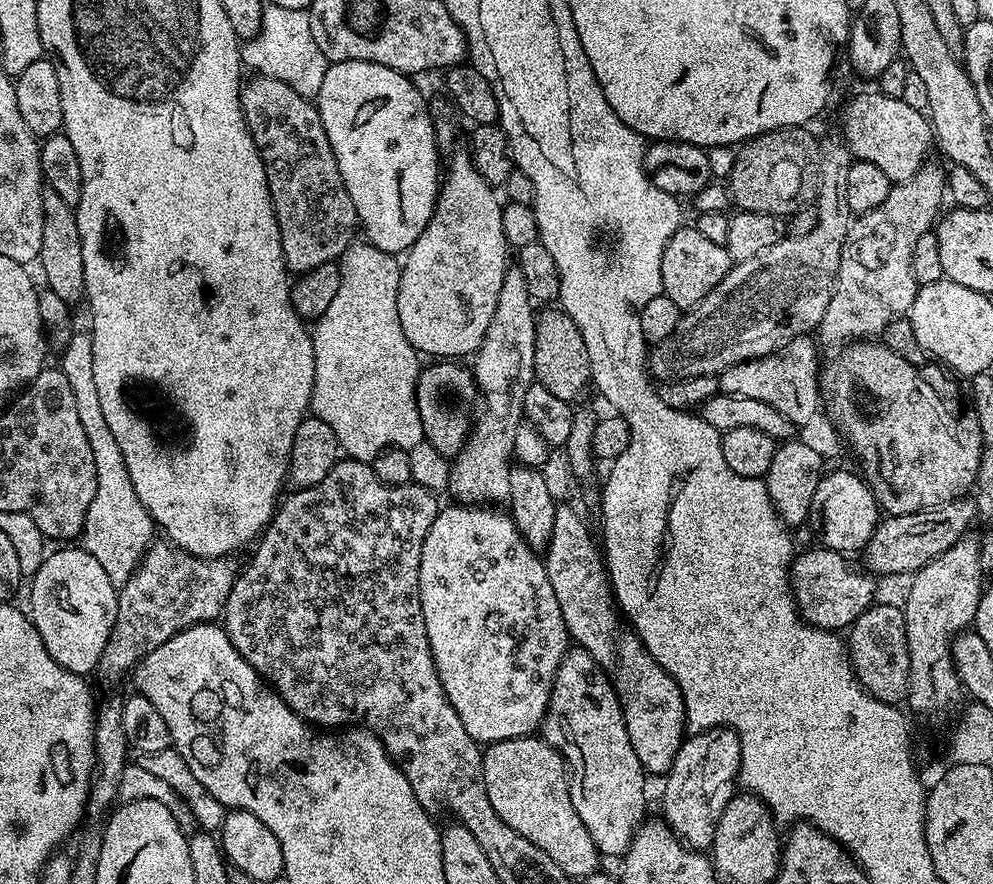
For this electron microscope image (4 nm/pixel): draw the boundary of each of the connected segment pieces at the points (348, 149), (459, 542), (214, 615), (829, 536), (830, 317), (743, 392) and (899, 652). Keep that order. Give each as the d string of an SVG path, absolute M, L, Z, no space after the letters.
M338 60L329 63L322 90L314 99L367 243L393 254L407 253L418 242L442 183L442 154L434 142L428 102L412 83L390 66Z
M452 502L449 505L449 508L441 507L437 511L434 522L426 534L426 542L422 542L420 559L420 605L438 678L442 682L450 706L454 706L458 718L462 718L466 734L470 734L470 738L474 738L477 744L487 746L494 742L502 742L506 738L531 736L543 725L556 671L570 647L568 627L562 618L562 606L558 606L558 598L554 598L554 586L550 586L548 565L541 557L540 560L536 557L539 556L537 549L531 548L525 542L518 526L507 511L499 512L499 507L496 506L473 506L459 502Z
M171 542L163 543L149 547L132 577L119 589L118 614L98 669L98 676L104 680L116 680L123 672L131 673L149 652L174 638L174 634L195 624L221 619L224 603L238 575L238 568L231 564L233 561L206 560L183 552Z
M830 472L821 475L818 490L814 490L810 525L814 531L820 532L819 543L823 547L845 554L859 553L874 534L882 516L881 509L872 489L857 473L856 477L852 472Z
M932 163L923 164L904 184L893 183L886 202L849 228L830 306L818 329L823 347L839 350L853 342L872 340L884 333L890 321L911 313L918 287L912 269L914 245L937 223L944 200L946 204L945 169Z
M811 335L795 336L790 342L786 342L786 346L771 352L769 356L735 364L720 373L720 392L766 400L782 414L793 417L797 425L808 424L815 418L816 411L819 413L822 408L816 348L818 349L817 341Z
M873 603L871 608L867 608L853 622L846 636L846 647L848 657L852 660L852 669L856 671L860 685L874 698L878 698L887 704L899 705L901 702L907 701L908 679L910 678L910 654L908 653L908 643L906 642L906 618L904 617L903 607L896 605L895 608L892 604L880 603Z

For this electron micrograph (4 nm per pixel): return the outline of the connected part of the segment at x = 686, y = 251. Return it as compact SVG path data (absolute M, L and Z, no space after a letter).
M682 226L672 237L662 254L662 292L682 310L691 310L700 304L726 278L734 261L724 246L709 242L698 234L695 226Z

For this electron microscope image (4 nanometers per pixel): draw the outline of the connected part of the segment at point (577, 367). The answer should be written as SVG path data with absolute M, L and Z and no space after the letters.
M559 306L539 309L534 338L534 370L535 383L546 386L550 394L569 402L576 402L583 394L584 387L589 387L592 367L586 354L586 342L582 342L582 330L574 326L574 318L570 318L570 314L566 314Z

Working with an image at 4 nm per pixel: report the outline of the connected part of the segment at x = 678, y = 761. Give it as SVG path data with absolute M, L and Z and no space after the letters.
M727 726L689 735L674 758L664 784L663 819L693 850L711 849L722 810L732 801L740 774L740 735Z

